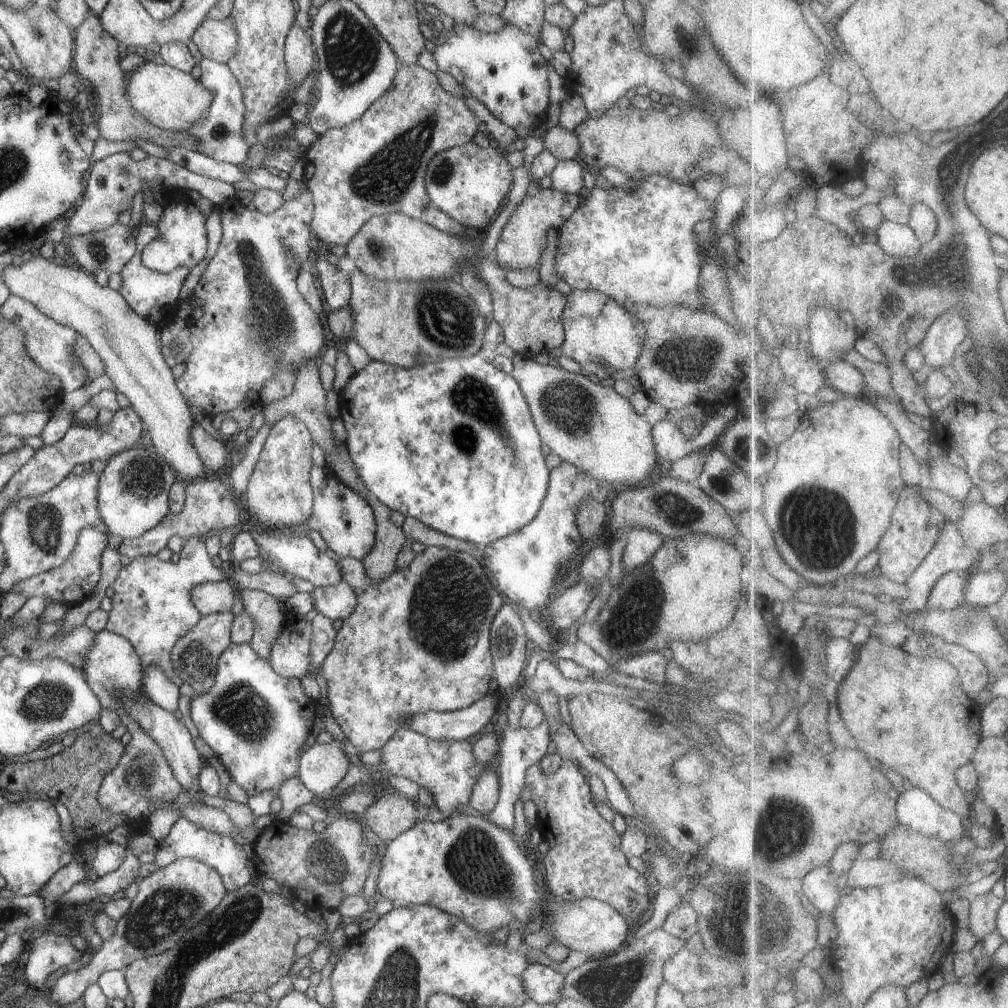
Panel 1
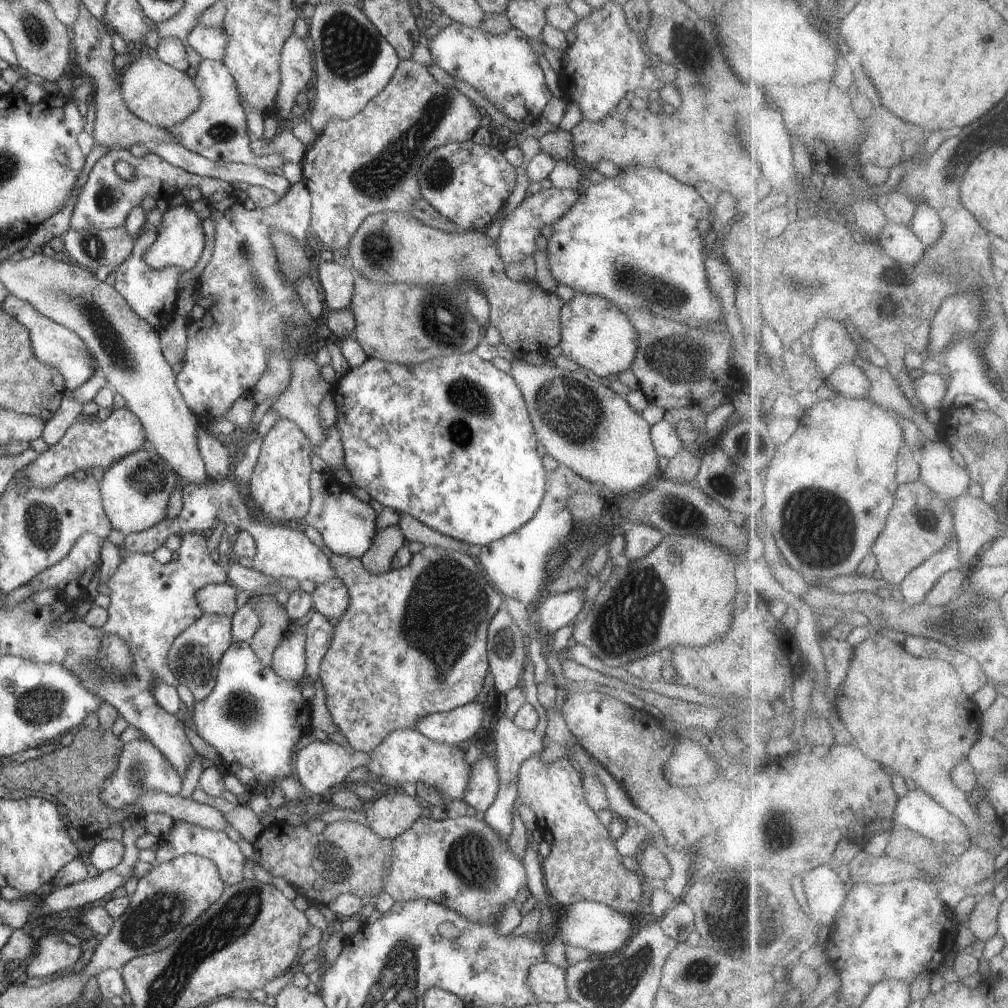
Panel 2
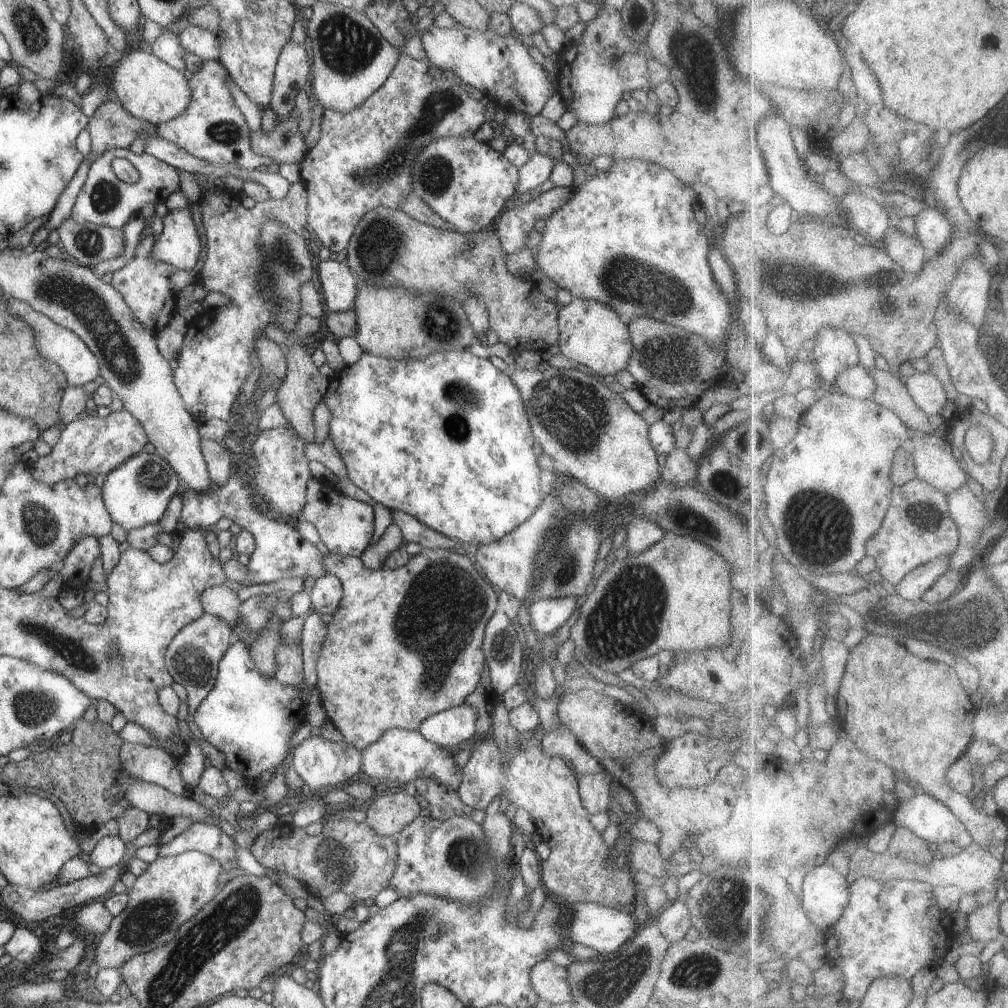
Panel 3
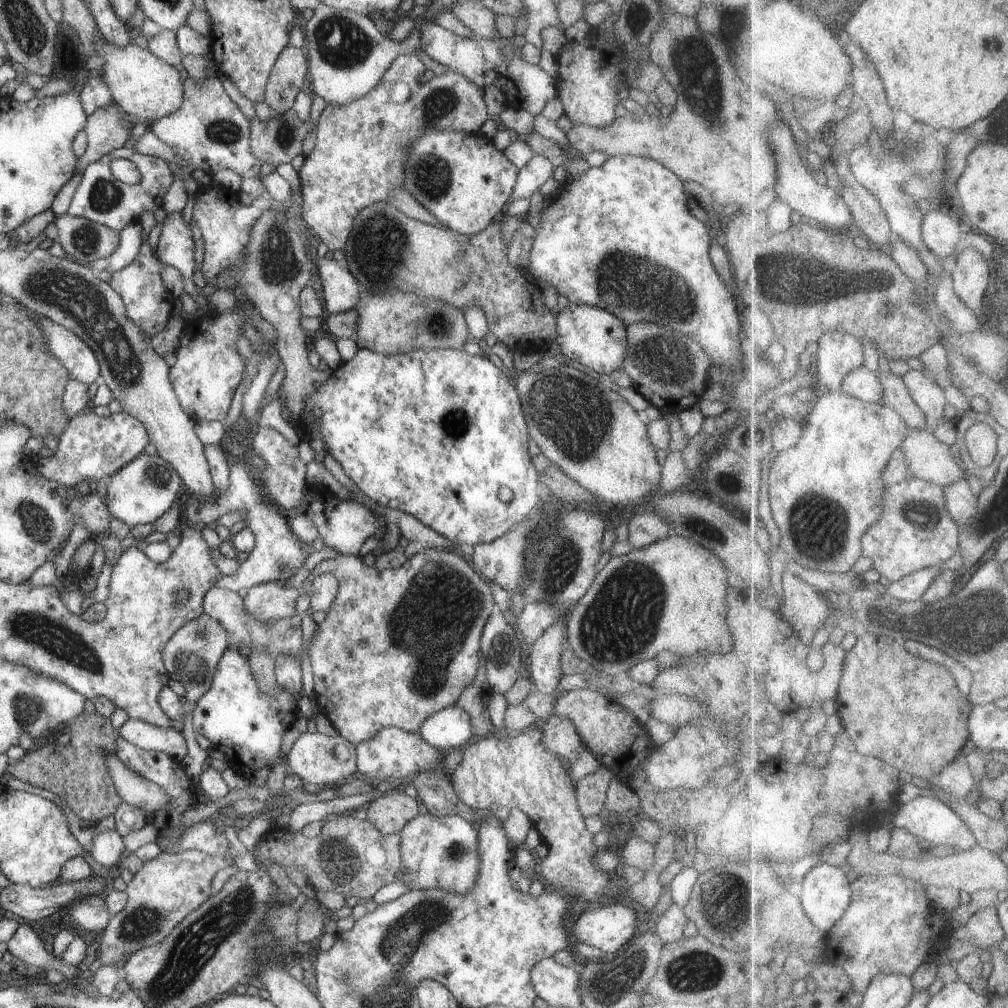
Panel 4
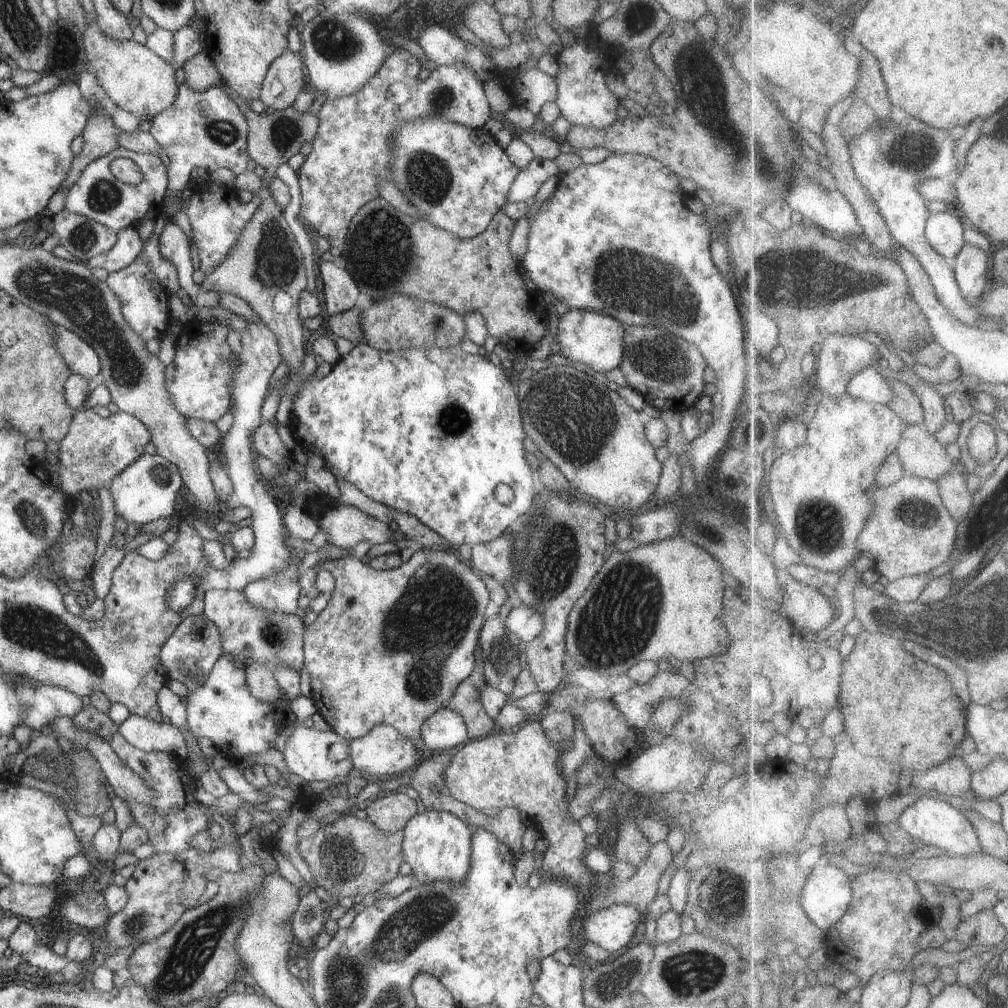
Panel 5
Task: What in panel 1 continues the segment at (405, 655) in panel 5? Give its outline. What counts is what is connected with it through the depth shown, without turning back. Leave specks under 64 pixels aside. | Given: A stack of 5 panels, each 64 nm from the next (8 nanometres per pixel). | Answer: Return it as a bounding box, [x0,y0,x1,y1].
[318,546,504,754]

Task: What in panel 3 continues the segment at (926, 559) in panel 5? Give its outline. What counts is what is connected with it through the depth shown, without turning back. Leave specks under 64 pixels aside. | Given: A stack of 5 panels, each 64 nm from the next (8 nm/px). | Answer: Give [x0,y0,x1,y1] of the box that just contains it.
[868,478,960,584]

